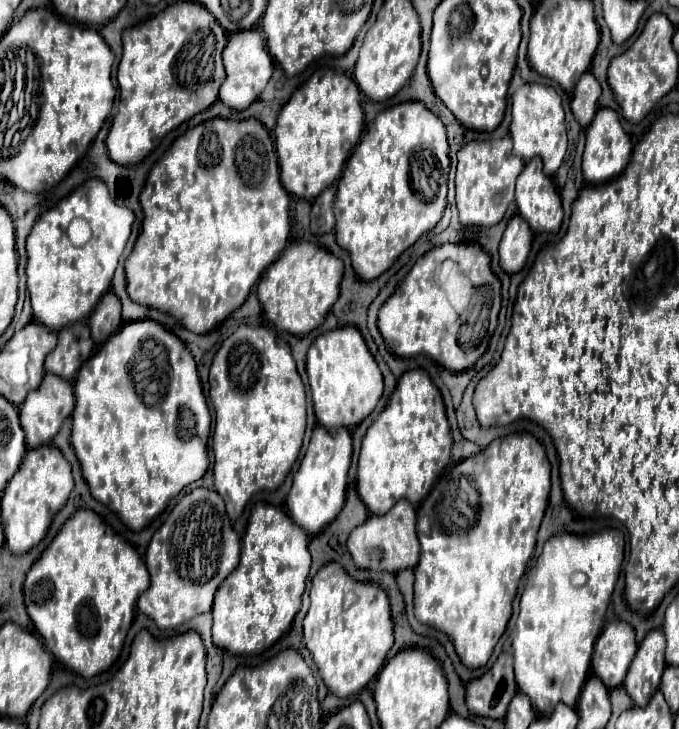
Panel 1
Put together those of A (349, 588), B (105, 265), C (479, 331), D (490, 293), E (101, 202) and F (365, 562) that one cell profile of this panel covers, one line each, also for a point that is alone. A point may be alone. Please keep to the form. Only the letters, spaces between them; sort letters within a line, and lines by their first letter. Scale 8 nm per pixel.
A
B E
C D
F

